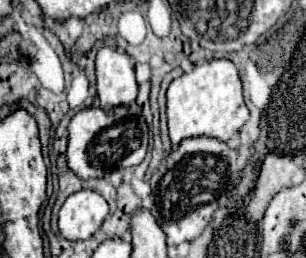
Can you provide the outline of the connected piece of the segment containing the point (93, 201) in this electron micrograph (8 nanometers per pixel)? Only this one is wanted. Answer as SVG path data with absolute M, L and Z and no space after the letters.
M93 190L71 194L59 210L59 234L67 240L89 240L109 214L103 196Z

